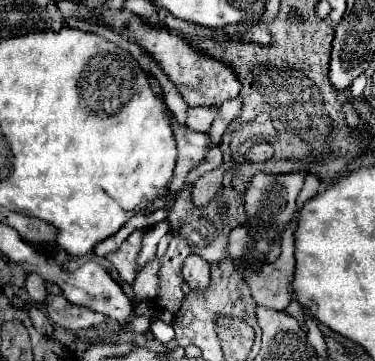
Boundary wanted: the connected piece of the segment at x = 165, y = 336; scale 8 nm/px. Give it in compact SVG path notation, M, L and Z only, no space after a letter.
M160 319L155 320L151 324L151 332L162 343L168 343L175 337L175 331L173 329L173 323L164 323Z

